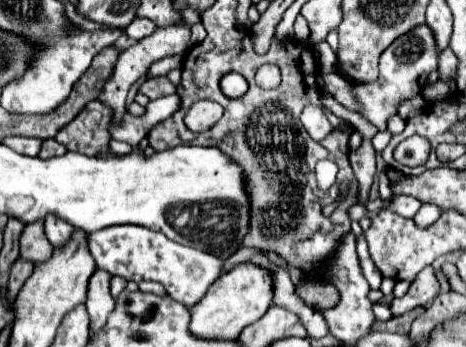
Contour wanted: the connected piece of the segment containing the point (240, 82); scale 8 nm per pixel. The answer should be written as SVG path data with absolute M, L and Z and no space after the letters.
M230 71L220 79L220 89L226 97L242 97L248 91L248 83L240 73Z

